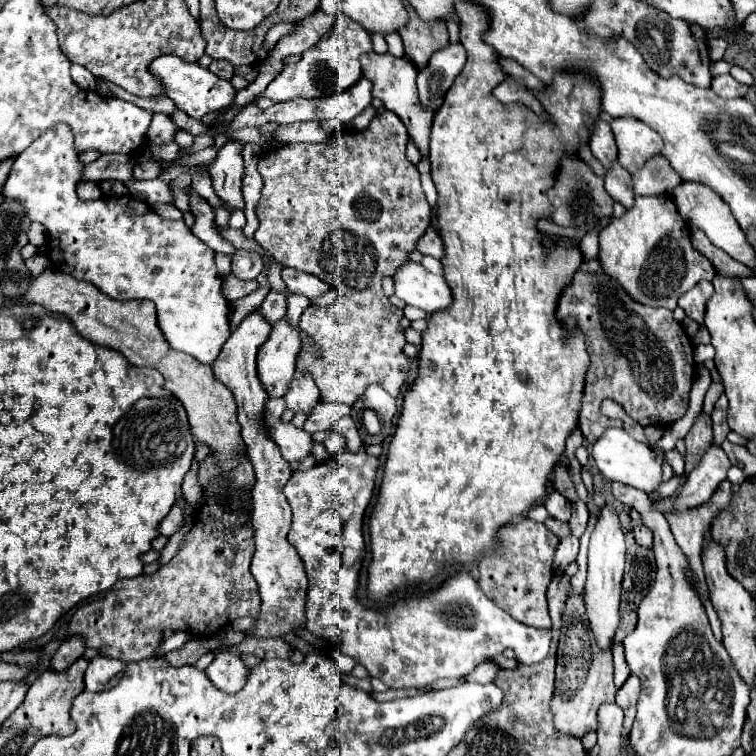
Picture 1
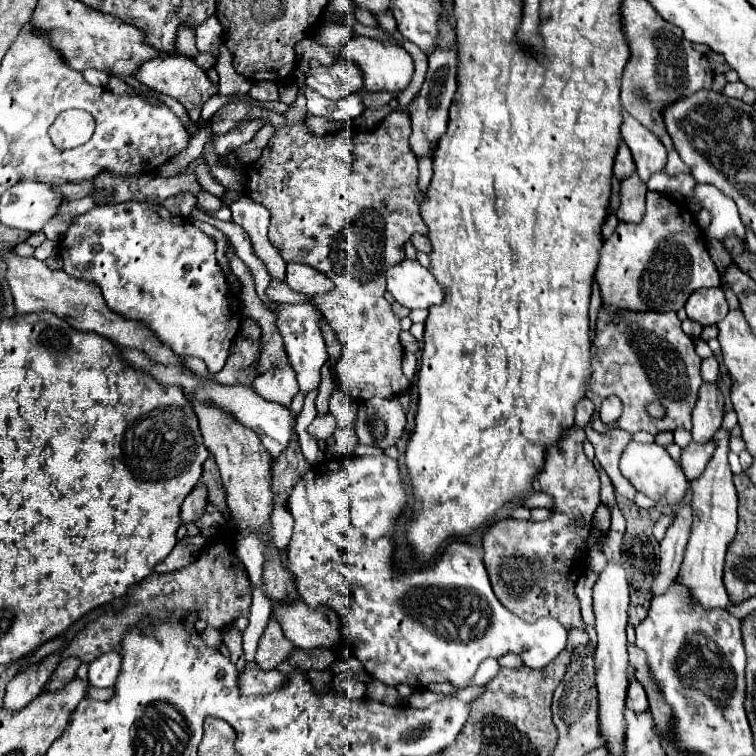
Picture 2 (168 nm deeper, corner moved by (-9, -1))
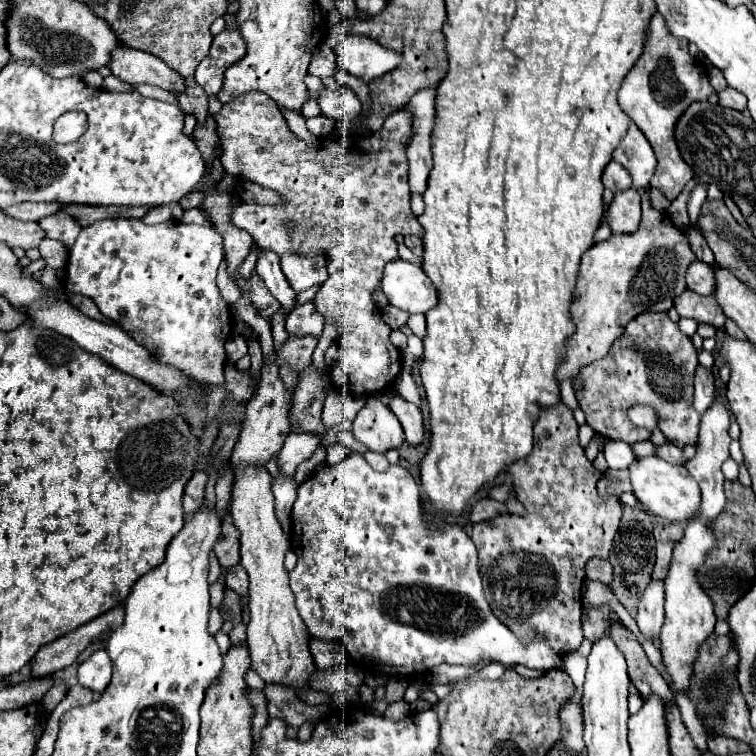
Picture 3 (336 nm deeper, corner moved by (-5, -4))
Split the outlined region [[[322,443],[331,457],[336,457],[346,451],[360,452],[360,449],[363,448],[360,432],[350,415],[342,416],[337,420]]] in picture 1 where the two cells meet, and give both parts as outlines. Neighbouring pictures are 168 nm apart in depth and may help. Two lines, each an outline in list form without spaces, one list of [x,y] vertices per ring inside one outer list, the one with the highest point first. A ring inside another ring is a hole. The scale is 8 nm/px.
[[[342,416],[341,419],[335,422],[332,430],[338,432],[338,434],[345,438],[348,452],[360,452],[360,449],[363,448],[360,432],[358,432],[355,421],[352,420],[352,416]]]
[[[333,430],[329,431],[328,436],[322,443],[331,457],[336,457],[347,451],[345,438]]]

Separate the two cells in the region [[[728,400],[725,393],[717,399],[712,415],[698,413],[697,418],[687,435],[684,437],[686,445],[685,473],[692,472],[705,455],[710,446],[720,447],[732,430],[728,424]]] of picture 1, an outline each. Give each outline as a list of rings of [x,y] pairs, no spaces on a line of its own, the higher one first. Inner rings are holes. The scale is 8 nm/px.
[[[724,393],[717,399],[712,411],[713,446],[722,446],[727,439],[727,434],[732,431],[728,424],[727,409],[728,400]]]
[[[704,412],[698,413],[691,429],[689,429],[689,432],[684,437],[684,442],[687,447],[686,457],[684,457],[685,473],[692,472],[696,468],[701,457],[712,446],[712,440],[712,415],[707,415]]]

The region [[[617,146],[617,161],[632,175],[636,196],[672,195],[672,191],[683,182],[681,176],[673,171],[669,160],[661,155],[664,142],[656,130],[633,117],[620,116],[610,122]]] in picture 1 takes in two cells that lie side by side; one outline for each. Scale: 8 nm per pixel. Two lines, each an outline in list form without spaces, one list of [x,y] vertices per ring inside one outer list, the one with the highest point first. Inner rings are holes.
[[[620,116],[610,122],[617,146],[617,161],[634,174],[654,156],[661,155],[664,142],[656,130],[633,117]]]
[[[663,155],[654,156],[642,168],[632,174],[636,196],[672,195],[672,191],[683,179],[673,171],[669,160]]]

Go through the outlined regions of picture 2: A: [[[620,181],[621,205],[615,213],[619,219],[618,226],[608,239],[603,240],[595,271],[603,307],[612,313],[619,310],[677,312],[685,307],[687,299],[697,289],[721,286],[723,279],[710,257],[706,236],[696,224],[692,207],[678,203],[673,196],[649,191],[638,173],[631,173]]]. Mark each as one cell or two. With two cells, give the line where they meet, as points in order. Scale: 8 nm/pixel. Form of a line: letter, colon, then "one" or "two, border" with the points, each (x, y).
A: two, border (648, 190), (644, 199), (644, 213), (641, 219), (635, 222), (619, 222)

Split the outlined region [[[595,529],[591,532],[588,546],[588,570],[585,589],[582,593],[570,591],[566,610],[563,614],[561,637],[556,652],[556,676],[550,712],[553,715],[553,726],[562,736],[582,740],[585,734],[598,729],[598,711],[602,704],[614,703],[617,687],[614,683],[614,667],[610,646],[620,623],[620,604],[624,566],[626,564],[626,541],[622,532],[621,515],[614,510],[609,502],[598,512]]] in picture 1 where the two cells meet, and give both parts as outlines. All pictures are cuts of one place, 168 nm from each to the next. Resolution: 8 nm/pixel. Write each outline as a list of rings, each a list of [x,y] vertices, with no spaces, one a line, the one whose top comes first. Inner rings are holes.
[[[609,502],[600,509],[598,516],[595,529],[589,539],[587,582],[582,593],[589,628],[593,631],[597,647],[605,651],[614,643],[614,636],[620,623],[622,581],[626,564],[626,536],[622,532],[621,515],[618,515]]]
[[[570,591],[567,599],[566,610],[563,614],[561,637],[556,652],[556,676],[554,683],[553,699],[550,702],[550,712],[553,715],[553,726],[562,736],[582,740],[585,734],[598,729],[598,711],[602,704],[614,703],[617,687],[614,683],[614,667],[611,649],[601,650],[597,647],[593,631],[589,628],[589,620],[583,603],[583,593]]]

